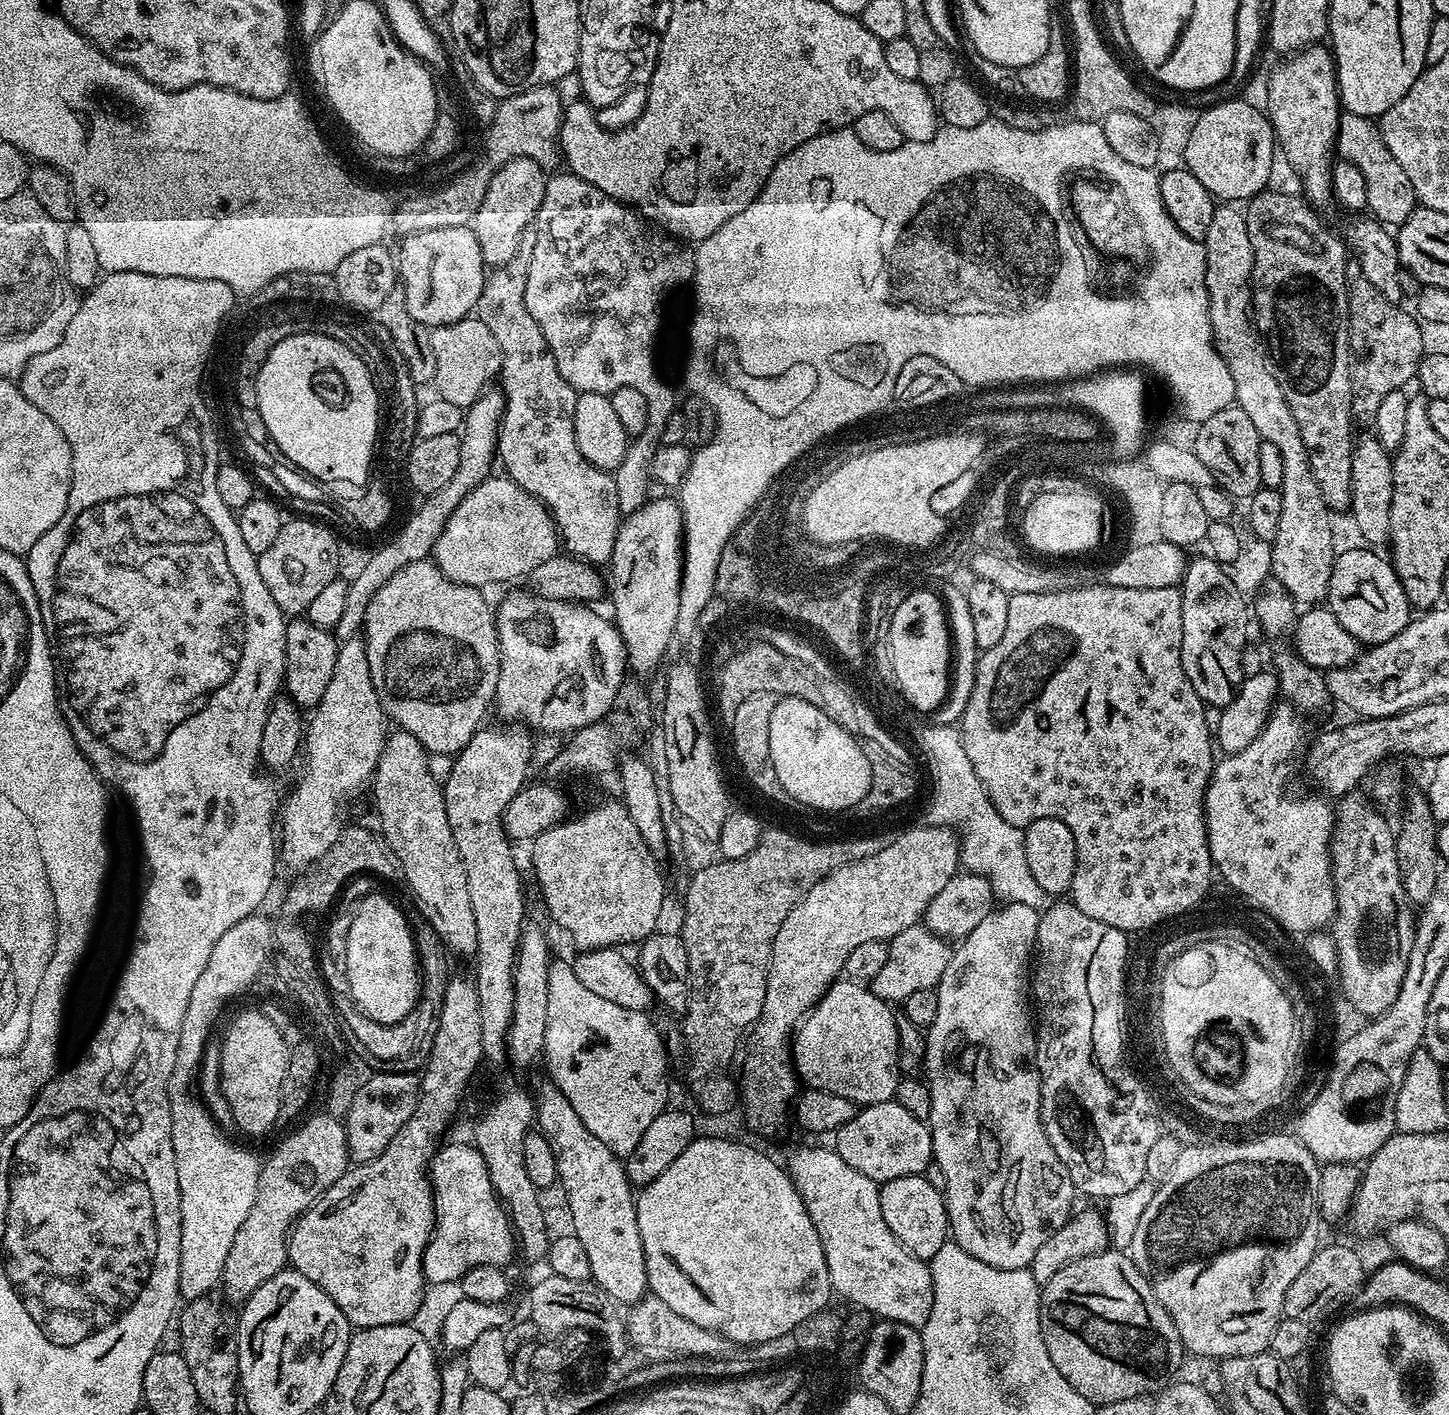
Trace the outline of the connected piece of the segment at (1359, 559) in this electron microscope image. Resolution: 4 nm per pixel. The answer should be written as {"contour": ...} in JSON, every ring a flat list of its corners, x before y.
{"contour":[[1368,546,1360,547,1364,548,1348,548,1345,552,1341,551,1332,563,1326,606,1334,614,1334,618,1342,622,1343,629,1352,634,1361,646,1375,646,1382,642,1390,642,1390,638,1397,636,1407,626,1414,609,1409,604,1402,582,1391,563,1376,553,1379,551]]}

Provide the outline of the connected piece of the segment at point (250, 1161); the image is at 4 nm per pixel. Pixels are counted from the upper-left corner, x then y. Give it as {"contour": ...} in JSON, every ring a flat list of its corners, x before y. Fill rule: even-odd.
{"contour":[[253,914,242,918,234,926,230,926,230,930,226,930,226,934,222,934,222,938,218,938,218,942,214,946,214,954,210,954,210,962,206,962,206,970,202,970,202,974,198,974,198,982,194,982,194,990,190,990,190,1002,186,1006,186,1018,182,1018,182,1030,178,1038,178,1054,174,1058,174,1066,172,1073,168,1079,168,1100,172,1104,170,1106,170,1122,172,1123,172,1141,174,1142,174,1162,178,1166,178,1190,180,1191,180,1217,182,1218,182,1250,180,1251,180,1268,178,1269,178,1286,180,1287,181,1297,185,1301,196,1300,200,1296,207,1296,213,1291,212,1288,221,1283,224,1267,226,1266,226,1254,230,1254,230,1246,234,1242,234,1234,238,1234,238,1226,242,1226,242,1222,246,1222,246,1214,250,1214,250,1206,254,1206,254,1198,258,1194,258,1178,260,1177,261,1161,256,1161,256,1156,252,1152,247,1152,244,1148,239,1148,234,1141,228,1137,225,1129,221,1128,212,1115,208,1113,204,1106,204,1099,200,1097,200,1059,204,1057,205,1048,209,1047,210,1040,208,1035,212,1032,212,1027,216,1024,216,1019,220,1016,220,1011,224,1008,227,1000,235,998,239,992,244,992,256,980,256,975,264,968,264,963,268,960,268,951,274,948,274,924,271,919,267,920,260,914]]}

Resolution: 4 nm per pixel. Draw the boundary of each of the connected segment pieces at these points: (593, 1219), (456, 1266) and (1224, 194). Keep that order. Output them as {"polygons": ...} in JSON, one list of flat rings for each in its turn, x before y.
{"polygons":[[[545,1082,534,1092,534,1104,538,1109,538,1131,544,1135,546,1142,550,1142,550,1150,554,1150,554,1162,558,1162,558,1184,559,1187,564,1187,564,1196,568,1199,569,1210,572,1211,570,1232,586,1249,592,1280,617,1305,637,1304,648,1292,646,1254,642,1250,642,1234,638,1234,636,1196,634,1186,628,1180,625,1161,612,1153,597,1135,586,1128,556,1084]],[[471,1143,448,1144,436,1149,430,1165,432,1197,436,1202,436,1227,428,1241,422,1266,429,1285,455,1285,478,1266,504,1263,518,1248,512,1219,492,1188,482,1154]],[[1233,98,1231,100,1223,100,1220,104,1214,105,1212,108,1203,109,1198,118,1198,122,1194,125,1194,130,1190,133,1190,138,1186,141,1185,154,1183,156,1183,167,1190,170,1190,174,1194,174,1194,178,1198,178,1198,182,1202,182,1202,186,1206,186,1206,190,1217,201,1220,202,1247,202,1252,197,1257,196,1259,192,1265,191,1269,187,1268,179,1272,176,1272,155,1277,155,1278,145,1276,143,1276,134,1272,131,1272,121,1268,119,1263,111,1260,112,1252,104,1247,104,1244,100]]]}

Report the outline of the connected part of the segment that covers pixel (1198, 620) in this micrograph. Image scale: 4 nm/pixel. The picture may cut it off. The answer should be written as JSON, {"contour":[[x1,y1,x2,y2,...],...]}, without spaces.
{"contour":[[1211,555,1192,556,1179,585,1182,602,1182,668,1205,705,1222,710,1244,682,1242,650,1249,643,1250,604,1228,577,1225,565]]}

